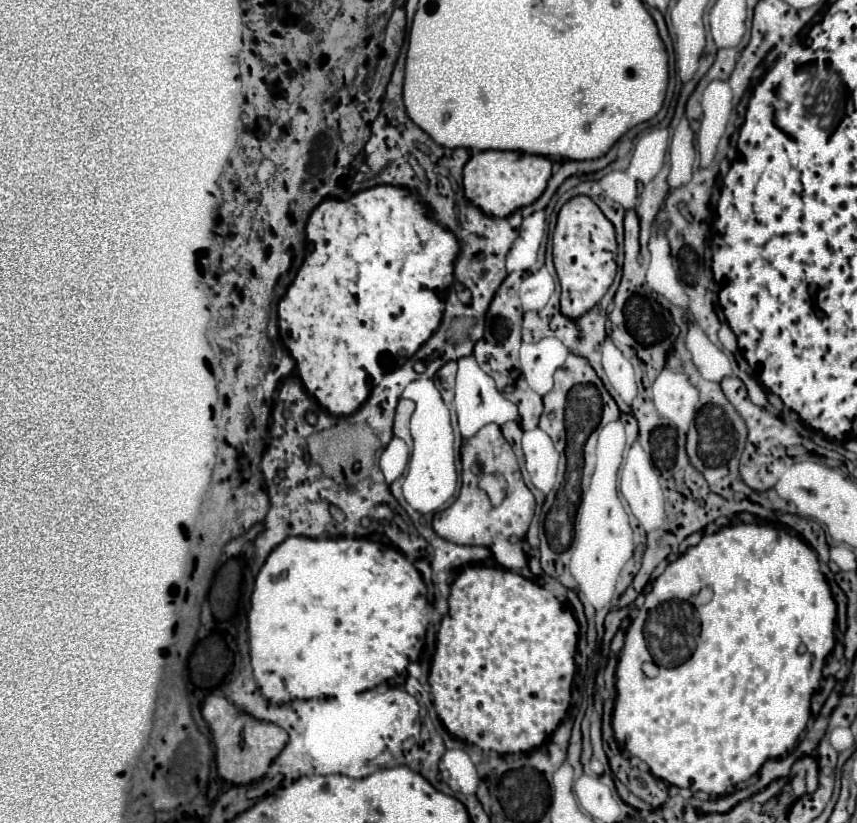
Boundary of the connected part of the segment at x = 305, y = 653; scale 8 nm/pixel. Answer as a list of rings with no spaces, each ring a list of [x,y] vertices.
[[[287,537],[271,551],[255,579],[249,611],[251,665],[261,693],[271,703],[373,689],[401,675],[411,661],[421,657],[425,631],[427,603],[421,573],[399,549],[383,551],[367,539]]]

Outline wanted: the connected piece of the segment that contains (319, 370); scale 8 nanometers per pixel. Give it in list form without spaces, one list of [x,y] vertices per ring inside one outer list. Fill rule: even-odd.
[[[377,185],[365,191],[355,193],[349,199],[325,199],[309,217],[307,221],[307,247],[309,253],[287,289],[285,297],[279,303],[279,335],[283,343],[287,345],[289,353],[297,361],[297,371],[301,375],[301,381],[305,383],[307,391],[333,415],[349,415],[361,407],[361,403],[369,397],[369,391],[375,381],[379,381],[385,373],[395,371],[405,363],[405,359],[413,357],[413,353],[435,333],[435,329],[441,323],[443,309],[445,309],[445,295],[449,285],[453,283],[453,261],[459,253],[459,241],[453,235],[453,231],[445,229],[441,223],[437,223],[433,217],[427,215],[425,203],[415,195],[415,191],[409,191],[407,187],[395,187],[395,185]]]

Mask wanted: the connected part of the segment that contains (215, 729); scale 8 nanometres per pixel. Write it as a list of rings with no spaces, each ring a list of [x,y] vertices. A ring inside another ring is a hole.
[[[209,695],[201,707],[203,719],[209,723],[217,747],[217,771],[233,785],[247,785],[265,775],[269,763],[281,753],[289,735],[275,723],[255,719],[253,715],[237,709],[223,695]]]

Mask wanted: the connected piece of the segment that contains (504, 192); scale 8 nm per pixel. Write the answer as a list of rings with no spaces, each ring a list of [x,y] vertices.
[[[479,151],[471,155],[463,169],[465,197],[487,215],[505,217],[517,207],[539,199],[547,187],[551,171],[553,163],[545,155],[529,155],[521,151]]]

